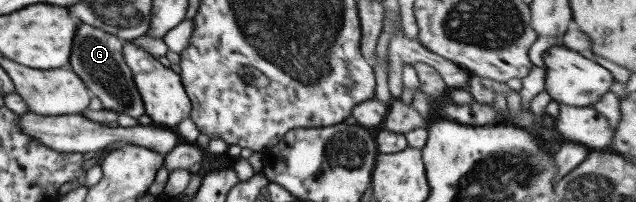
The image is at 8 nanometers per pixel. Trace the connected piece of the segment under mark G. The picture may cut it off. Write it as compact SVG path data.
M81 25L77 31L77 39L73 43L69 69L73 69L81 77L85 87L89 89L94 98L99 97L101 105L105 109L111 109L111 111L137 119L137 117L145 115L145 107L143 107L143 100L133 81L131 68L125 61L123 43L124 41L119 37L111 35L99 27Z

